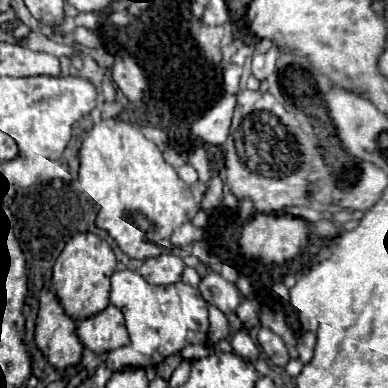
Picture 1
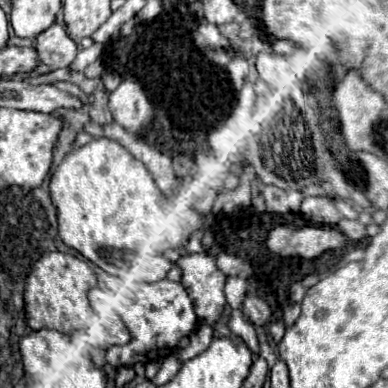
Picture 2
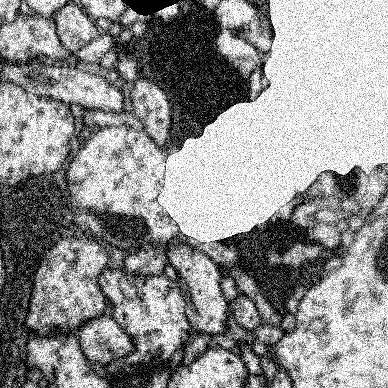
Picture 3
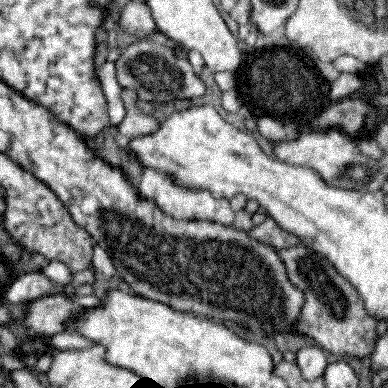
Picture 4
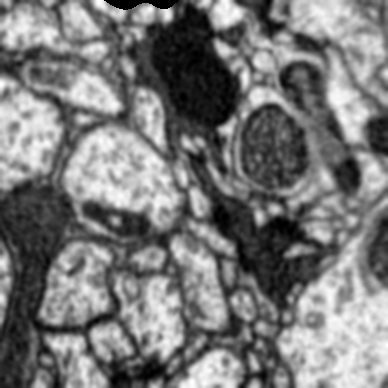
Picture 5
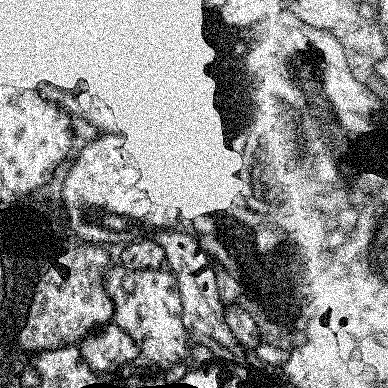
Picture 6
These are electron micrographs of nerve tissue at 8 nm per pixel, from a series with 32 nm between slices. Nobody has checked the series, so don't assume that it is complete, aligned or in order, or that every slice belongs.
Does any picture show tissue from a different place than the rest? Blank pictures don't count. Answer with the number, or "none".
4

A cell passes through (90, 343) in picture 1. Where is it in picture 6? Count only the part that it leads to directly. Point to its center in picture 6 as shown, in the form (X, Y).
(105, 348)

